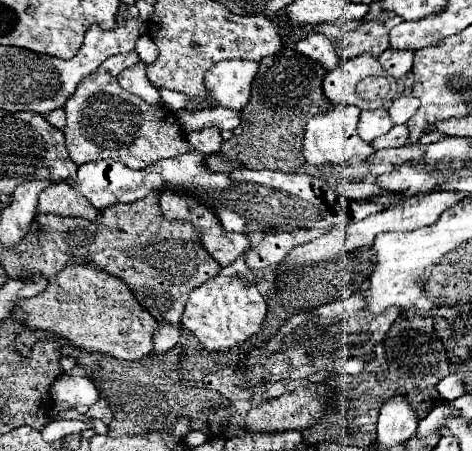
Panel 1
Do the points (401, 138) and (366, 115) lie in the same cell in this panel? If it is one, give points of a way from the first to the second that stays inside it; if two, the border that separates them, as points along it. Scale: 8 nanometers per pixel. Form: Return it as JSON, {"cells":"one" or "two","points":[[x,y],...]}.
{"cells":"two","points":[[371,143],[373,140],[387,134],[396,125]]}

